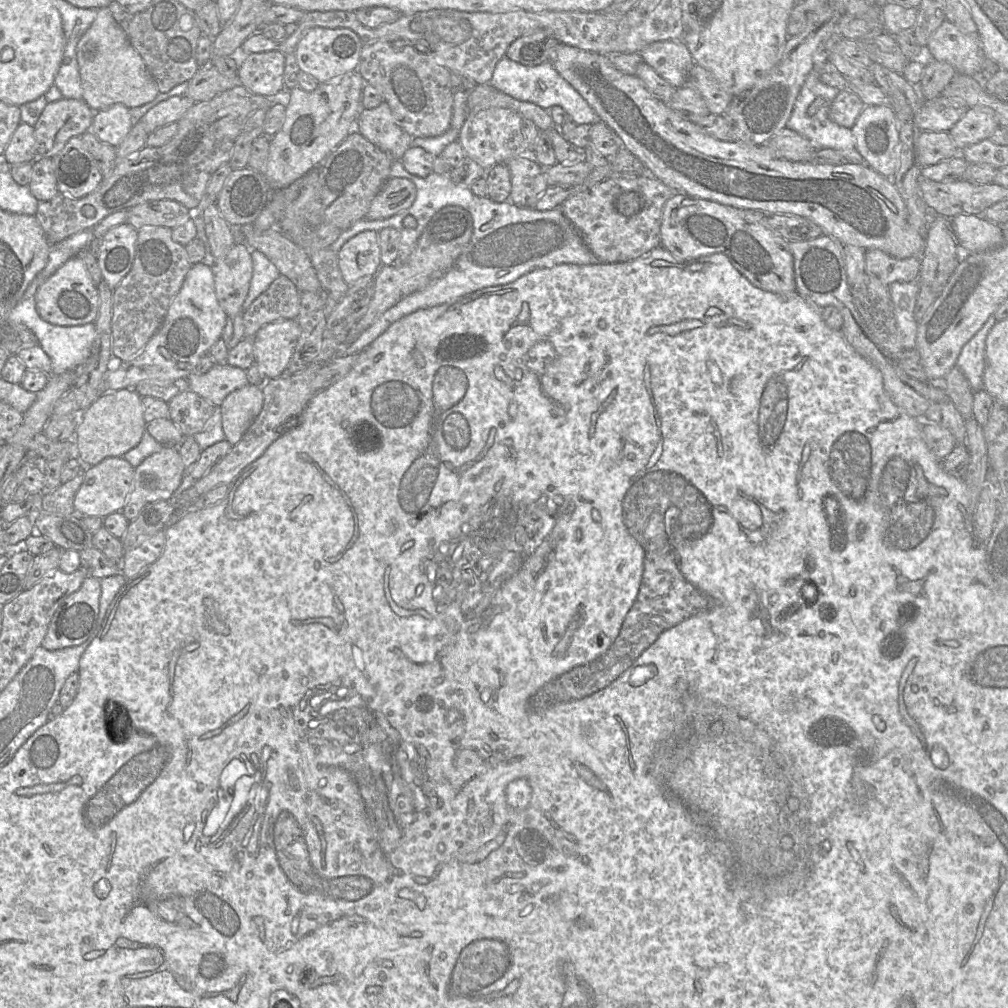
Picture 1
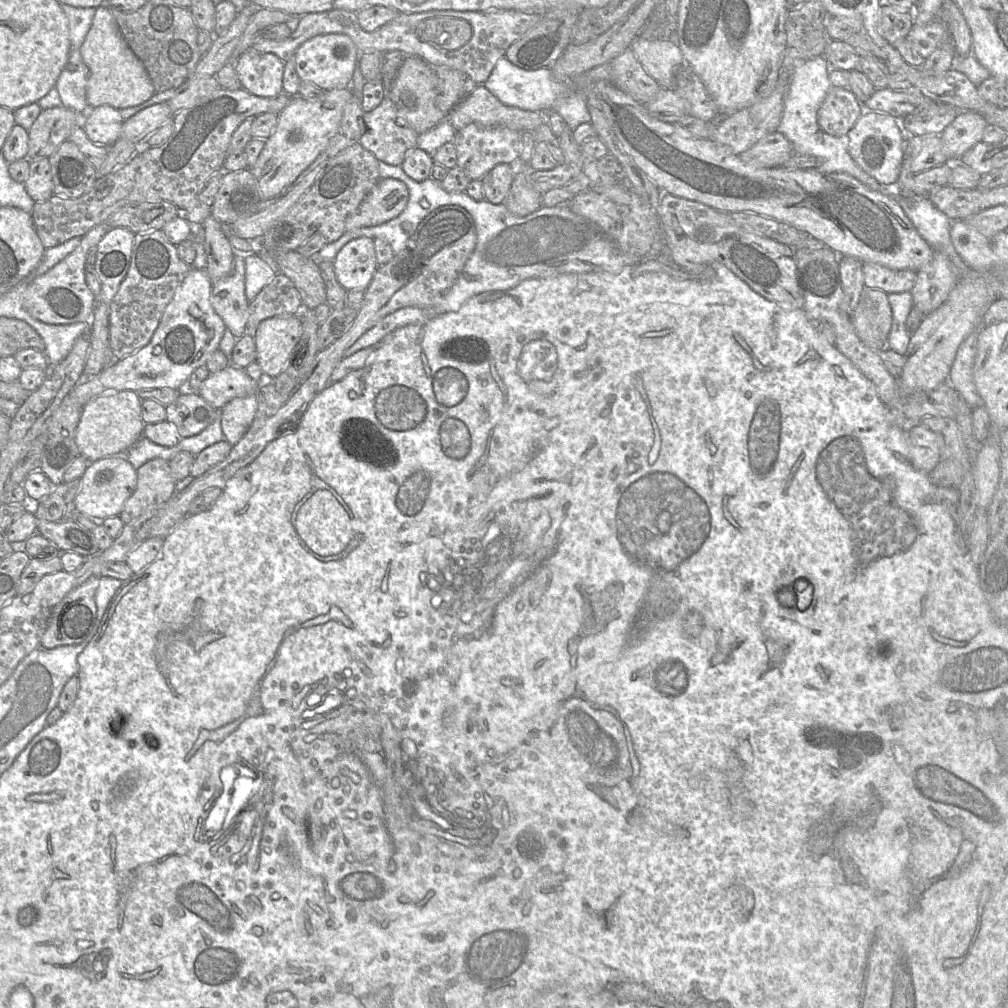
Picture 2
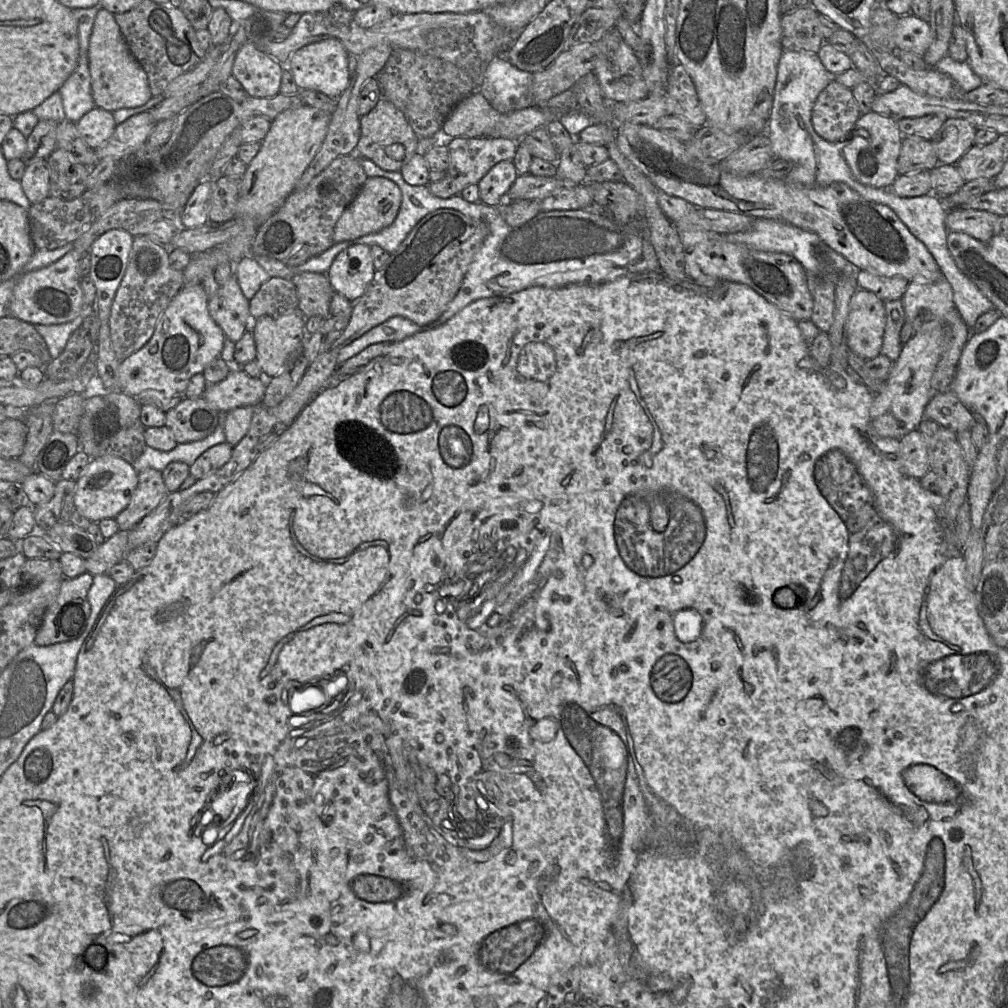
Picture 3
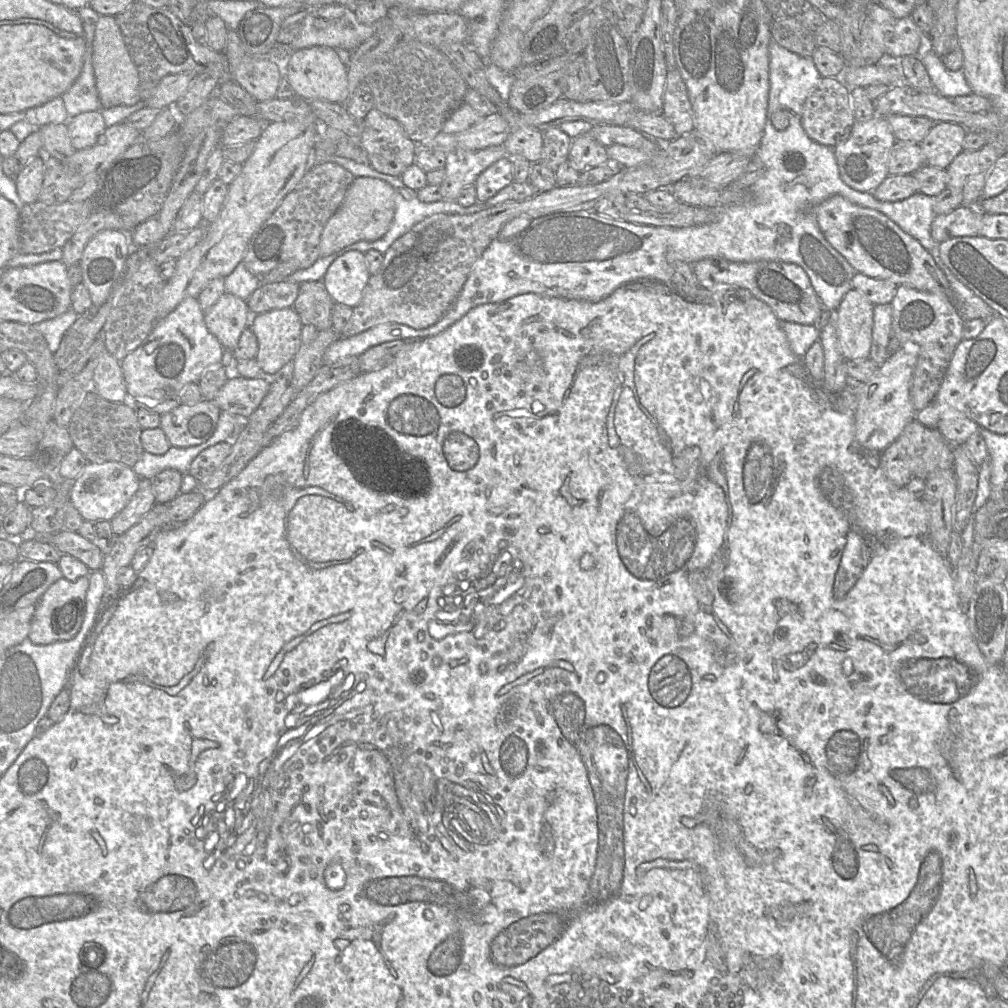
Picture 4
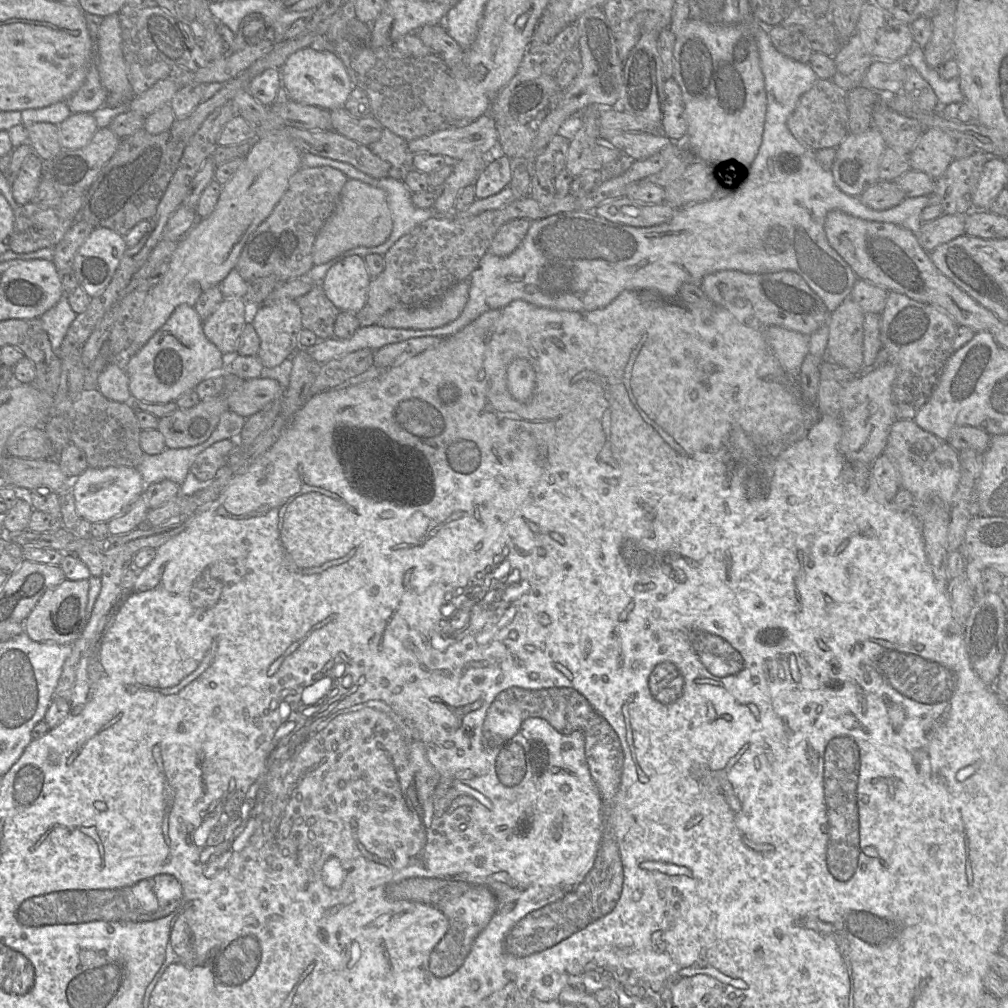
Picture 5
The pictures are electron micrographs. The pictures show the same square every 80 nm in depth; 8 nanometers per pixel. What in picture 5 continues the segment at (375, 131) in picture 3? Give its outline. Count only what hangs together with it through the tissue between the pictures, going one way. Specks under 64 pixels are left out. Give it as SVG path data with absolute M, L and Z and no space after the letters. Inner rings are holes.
M383 128L380 139L368 147L373 154L388 163L388 176L391 178L404 181L413 169L414 154L408 148L408 141L387 128Z

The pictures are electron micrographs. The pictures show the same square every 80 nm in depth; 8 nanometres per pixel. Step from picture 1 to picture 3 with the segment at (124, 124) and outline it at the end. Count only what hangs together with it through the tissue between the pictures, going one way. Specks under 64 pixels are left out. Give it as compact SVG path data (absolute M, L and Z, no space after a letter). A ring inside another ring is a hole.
M96 106L83 115L76 126L87 145L97 149L111 138L117 125L113 112Z

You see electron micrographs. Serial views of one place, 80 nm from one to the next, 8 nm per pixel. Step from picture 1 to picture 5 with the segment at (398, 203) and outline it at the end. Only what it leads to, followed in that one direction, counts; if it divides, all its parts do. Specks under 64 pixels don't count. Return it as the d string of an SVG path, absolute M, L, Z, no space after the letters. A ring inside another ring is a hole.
M348 179L342 188L338 204L320 229L312 249L313 265L321 265L356 248L383 244L392 231L392 214L385 192L356 179Z

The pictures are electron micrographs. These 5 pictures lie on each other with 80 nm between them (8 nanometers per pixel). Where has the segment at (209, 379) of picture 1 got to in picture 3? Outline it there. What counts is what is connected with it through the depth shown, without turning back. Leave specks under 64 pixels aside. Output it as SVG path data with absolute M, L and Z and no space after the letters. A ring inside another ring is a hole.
M231 365L231 370L224 380L206 387L202 397L211 408L229 412L237 407L263 403L267 379L251 377L241 366Z

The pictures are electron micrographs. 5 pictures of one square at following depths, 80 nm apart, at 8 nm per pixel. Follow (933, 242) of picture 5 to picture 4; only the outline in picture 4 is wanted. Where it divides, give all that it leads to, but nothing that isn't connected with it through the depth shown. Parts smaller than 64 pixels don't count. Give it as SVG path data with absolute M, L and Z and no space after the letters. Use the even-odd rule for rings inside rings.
M960 206L938 215L931 224L931 236L938 243L954 237L980 236L982 213L975 207Z

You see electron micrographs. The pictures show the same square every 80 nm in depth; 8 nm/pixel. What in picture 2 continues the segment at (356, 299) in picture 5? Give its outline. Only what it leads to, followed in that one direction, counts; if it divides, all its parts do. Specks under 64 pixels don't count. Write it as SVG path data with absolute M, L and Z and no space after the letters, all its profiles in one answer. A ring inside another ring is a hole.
M359 237L349 241L333 264L338 282L347 291L365 291L378 269L374 239Z

